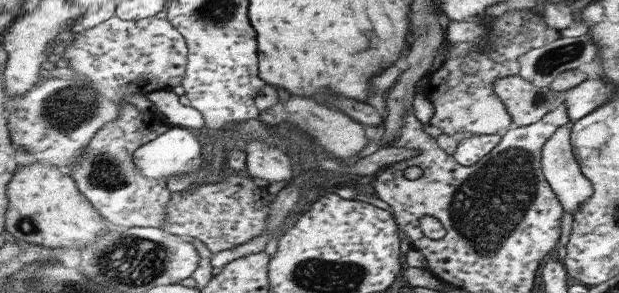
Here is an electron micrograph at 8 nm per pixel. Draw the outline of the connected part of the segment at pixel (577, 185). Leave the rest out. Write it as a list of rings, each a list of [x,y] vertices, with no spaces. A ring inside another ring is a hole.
[[[570,121],[550,135],[542,149],[542,170],[559,203],[562,203],[563,209],[572,215],[580,203],[593,195],[593,190],[589,181],[580,172],[572,154],[571,125]]]

